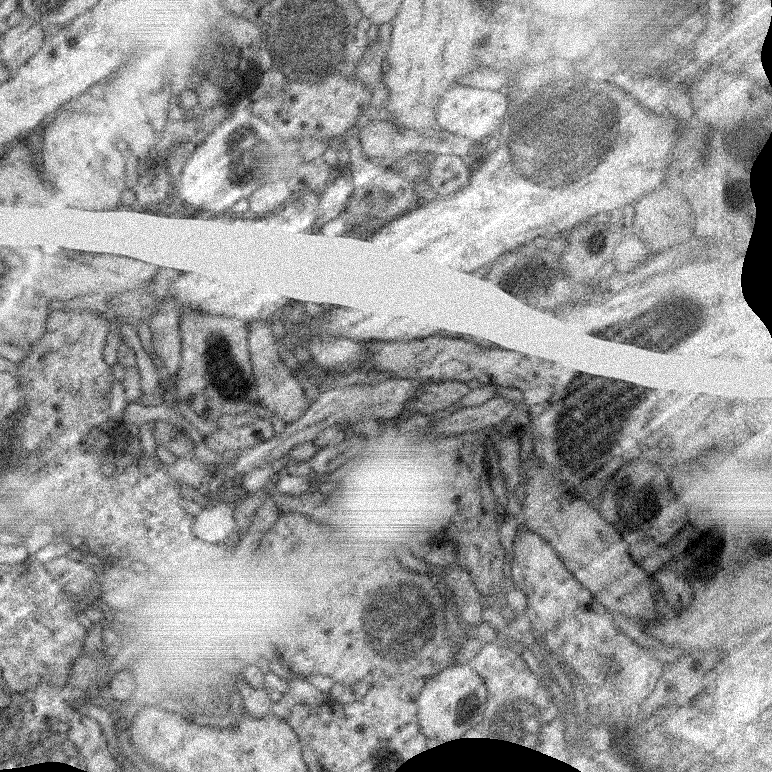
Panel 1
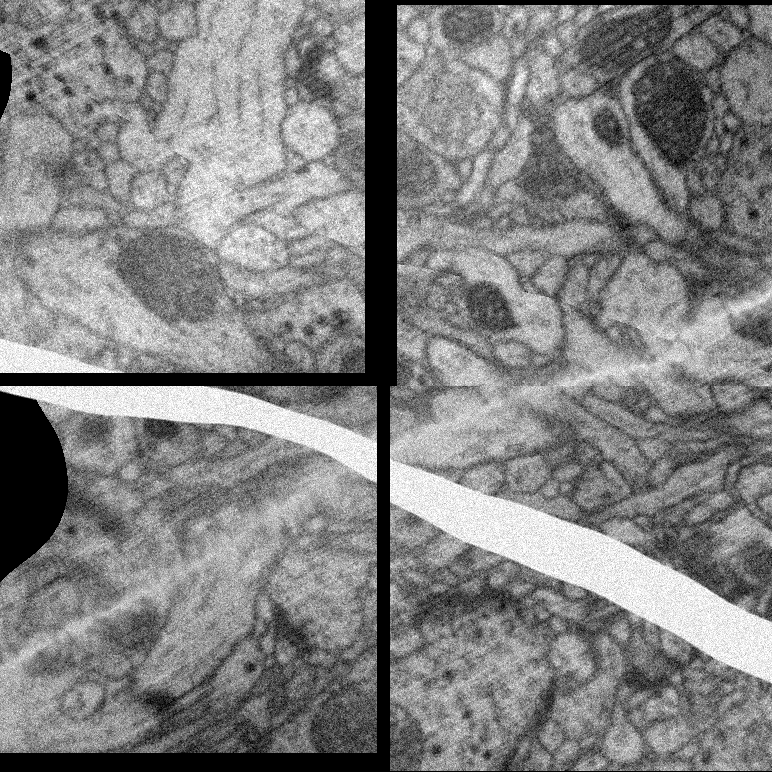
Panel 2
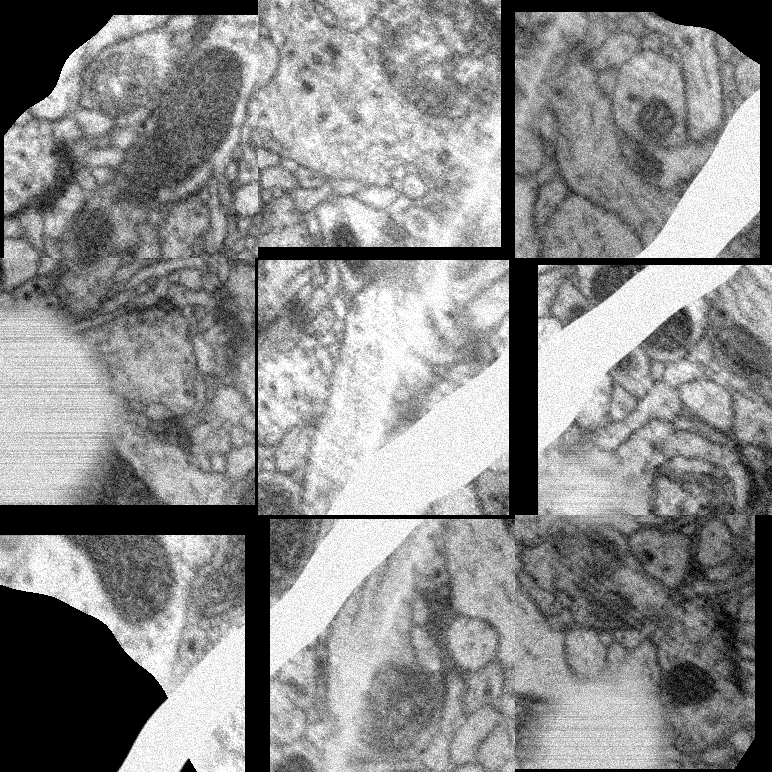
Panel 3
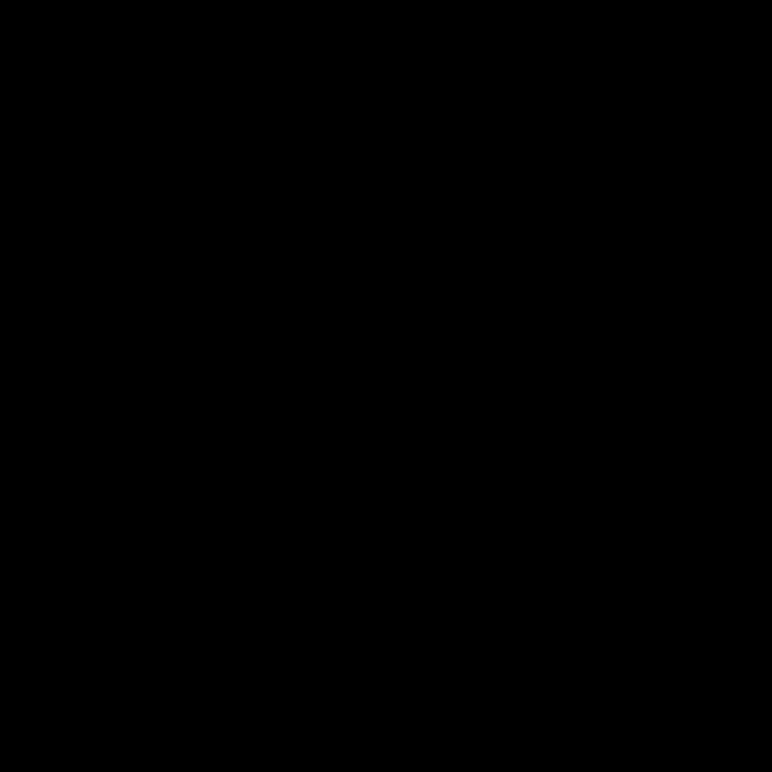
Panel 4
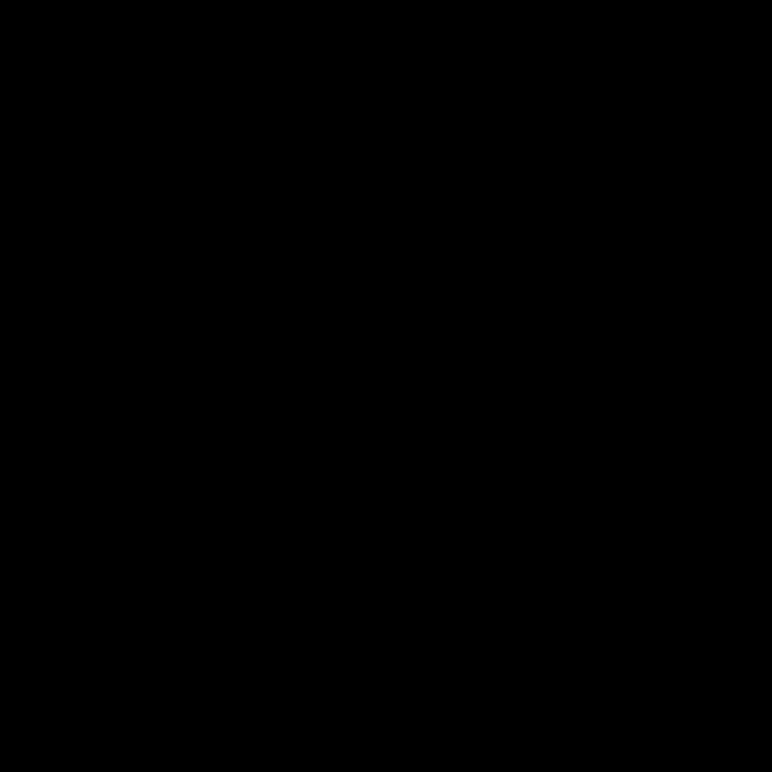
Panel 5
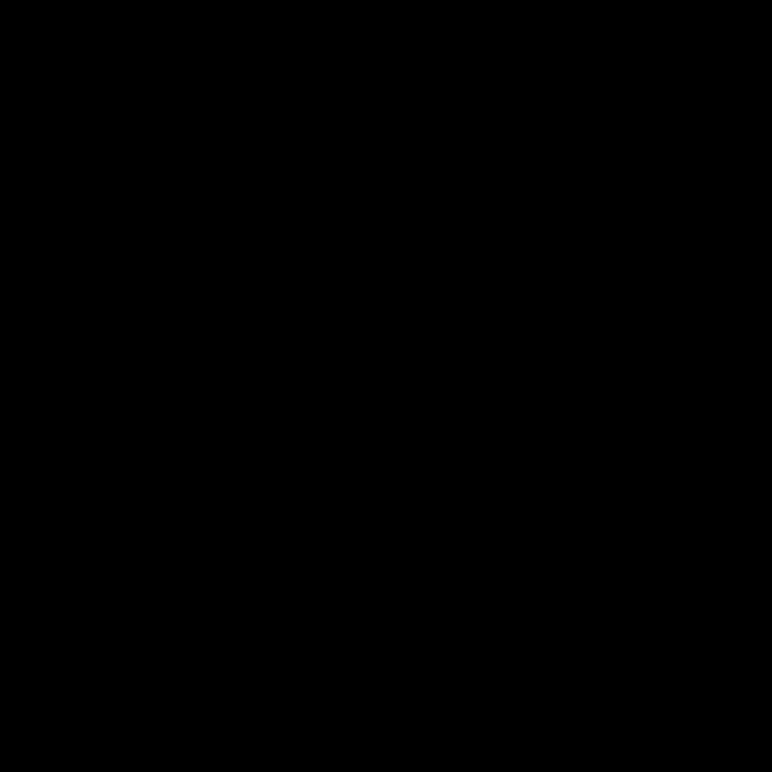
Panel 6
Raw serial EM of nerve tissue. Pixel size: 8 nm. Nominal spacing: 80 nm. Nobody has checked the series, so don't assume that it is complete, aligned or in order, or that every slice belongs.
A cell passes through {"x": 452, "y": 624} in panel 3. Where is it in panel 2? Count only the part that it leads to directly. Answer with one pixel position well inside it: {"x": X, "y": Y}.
{"x": 256, "y": 248}

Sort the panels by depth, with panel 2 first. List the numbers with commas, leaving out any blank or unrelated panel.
2, 1, 3

